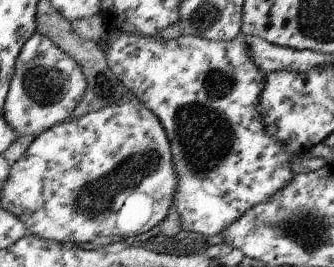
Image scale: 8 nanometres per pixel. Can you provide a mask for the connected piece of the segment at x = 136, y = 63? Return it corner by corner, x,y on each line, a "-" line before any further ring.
119,29
105,32
106,45
103,52
106,54
109,68
113,74
123,82
129,92
135,94
137,98
147,108
155,108
155,116
159,116
159,120
163,120
163,124
167,124
167,132
171,132
170,144
175,144
175,164
179,164
178,187
179,196
174,196
174,210
179,212
181,216
183,230
191,232
200,232
205,237
215,234
222,234
227,227
233,222
237,222
247,210
264,200
270,199
280,188
283,188
295,176
292,172
292,156
289,150
285,150
285,146
276,141
265,128
263,124
261,110
257,110
261,106
261,94
264,90
267,74
264,73
254,63
251,56
250,46
245,42
243,34
235,37
230,41
210,41
200,36
180,35
178,38
164,39
160,35
145,36
139,33
123,32

